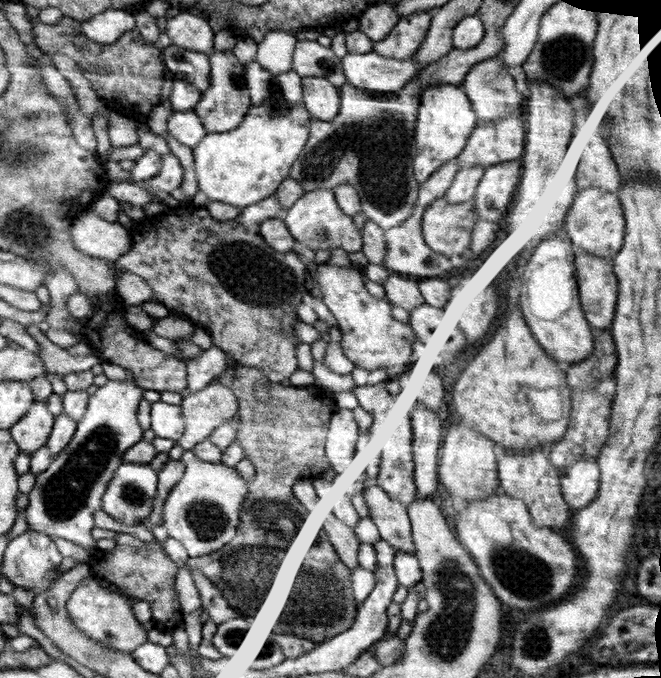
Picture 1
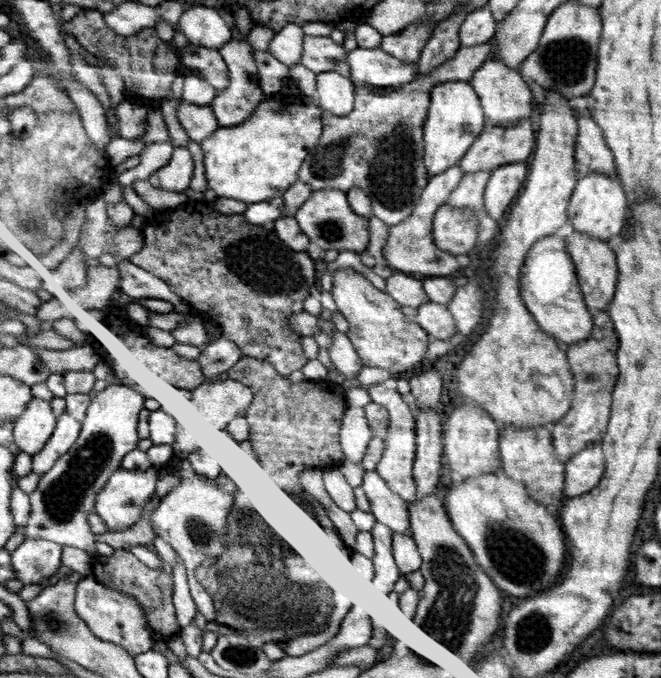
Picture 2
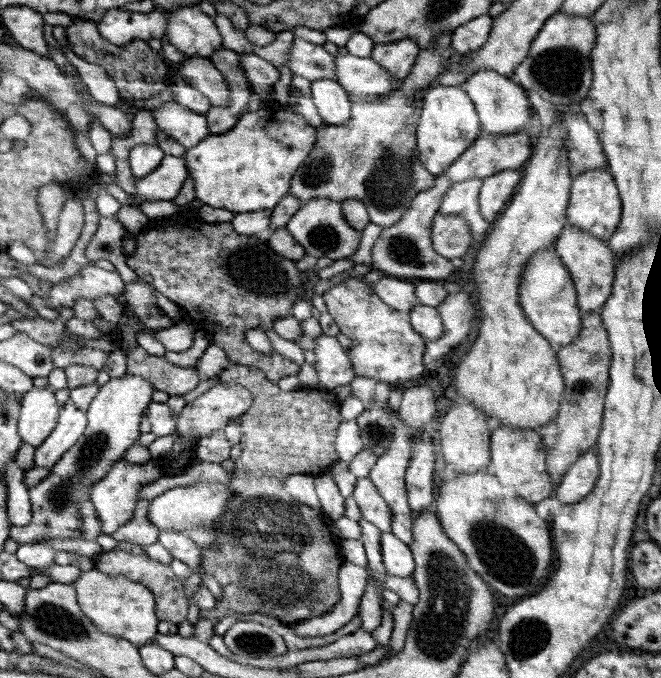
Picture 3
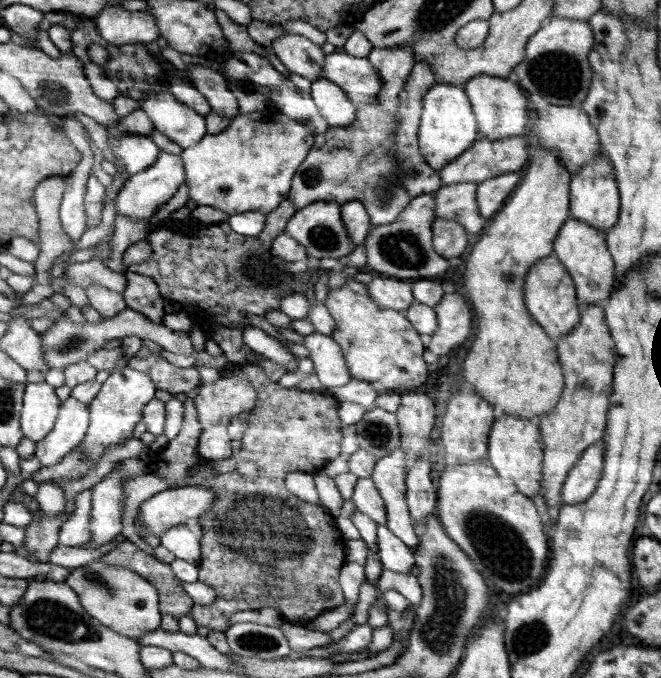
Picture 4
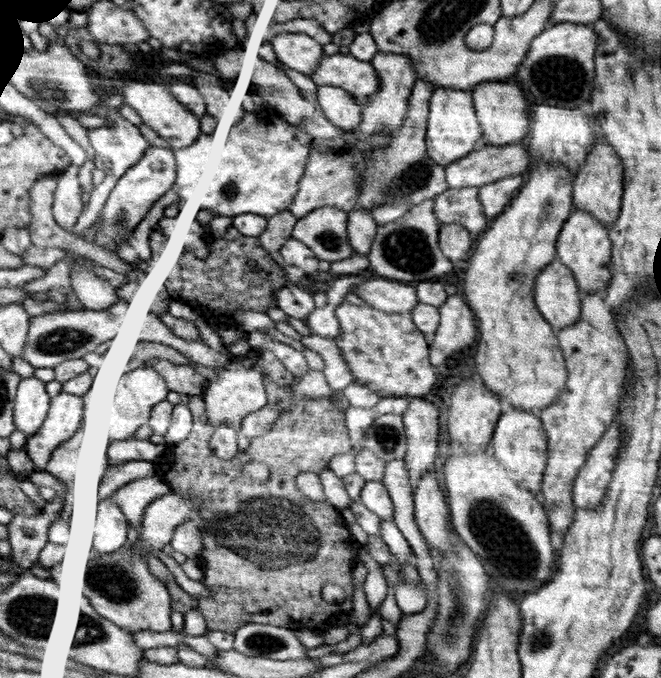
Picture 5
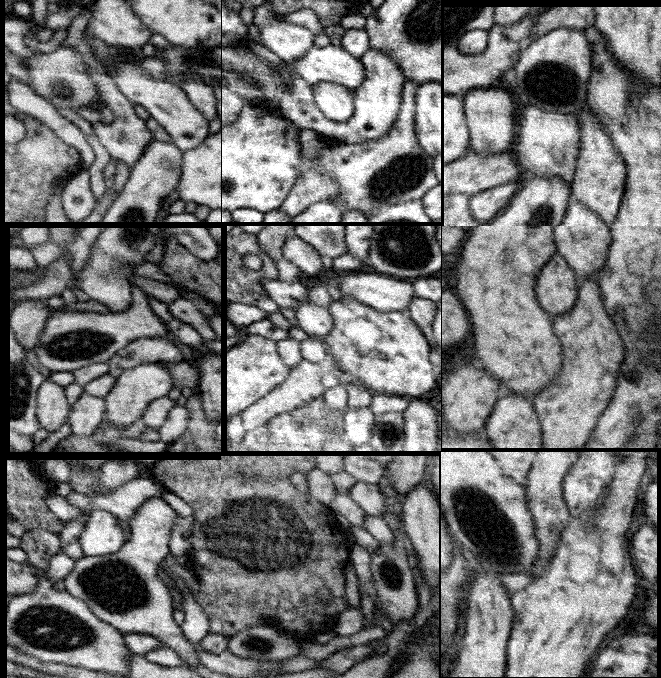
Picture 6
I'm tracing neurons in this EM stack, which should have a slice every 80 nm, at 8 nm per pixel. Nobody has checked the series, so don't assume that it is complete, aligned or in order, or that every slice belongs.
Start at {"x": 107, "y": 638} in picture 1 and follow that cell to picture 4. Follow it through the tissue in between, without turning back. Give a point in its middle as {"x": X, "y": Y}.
{"x": 118, "y": 598}

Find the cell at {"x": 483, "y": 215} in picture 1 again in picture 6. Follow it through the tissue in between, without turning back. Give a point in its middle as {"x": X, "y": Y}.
{"x": 484, "y": 206}

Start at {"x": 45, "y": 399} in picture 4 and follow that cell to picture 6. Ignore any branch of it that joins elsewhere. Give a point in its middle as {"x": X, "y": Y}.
{"x": 54, "y": 408}

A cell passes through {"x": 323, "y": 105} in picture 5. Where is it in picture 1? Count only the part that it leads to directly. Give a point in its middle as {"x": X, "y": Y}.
{"x": 321, "y": 99}

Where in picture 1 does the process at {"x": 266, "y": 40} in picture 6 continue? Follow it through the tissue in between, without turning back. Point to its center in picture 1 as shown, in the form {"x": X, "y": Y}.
{"x": 311, "y": 59}

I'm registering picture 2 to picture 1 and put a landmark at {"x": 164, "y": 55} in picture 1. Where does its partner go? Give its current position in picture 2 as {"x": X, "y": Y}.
{"x": 179, "y": 51}

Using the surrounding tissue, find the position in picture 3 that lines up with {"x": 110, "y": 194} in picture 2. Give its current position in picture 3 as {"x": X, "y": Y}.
{"x": 105, "y": 200}

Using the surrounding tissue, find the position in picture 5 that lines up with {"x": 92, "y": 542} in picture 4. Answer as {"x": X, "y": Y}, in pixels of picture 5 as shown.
{"x": 101, "y": 545}

